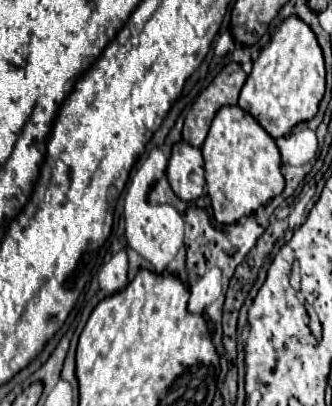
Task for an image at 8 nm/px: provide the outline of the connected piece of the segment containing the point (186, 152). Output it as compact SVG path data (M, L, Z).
M184 139L178 141L172 147L166 177L172 185L172 191L182 201L194 201L202 197L206 187L202 151L198 147L190 147L190 143L186 143Z

